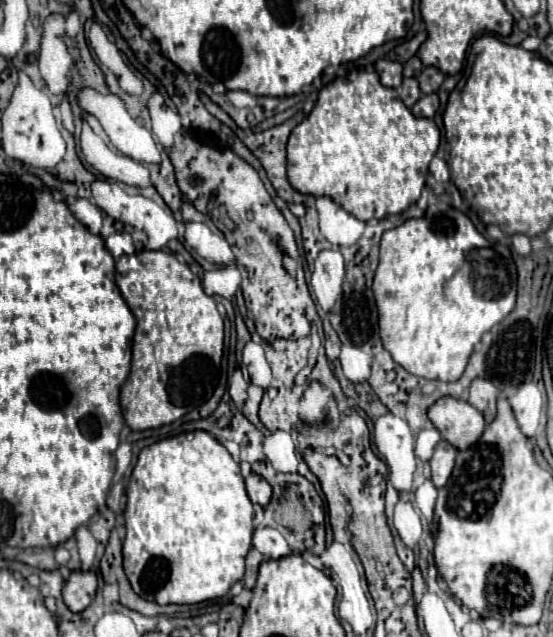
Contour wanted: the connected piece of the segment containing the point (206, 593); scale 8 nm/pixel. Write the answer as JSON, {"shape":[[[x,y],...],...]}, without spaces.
{"shape":[[[180,433],[144,447],[132,471],[126,497],[124,571],[140,597],[158,605],[200,603],[226,595],[242,579],[244,559],[252,547],[254,509],[240,475],[240,465],[210,433]]]}

